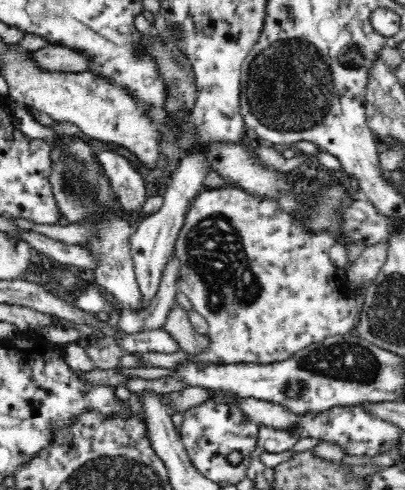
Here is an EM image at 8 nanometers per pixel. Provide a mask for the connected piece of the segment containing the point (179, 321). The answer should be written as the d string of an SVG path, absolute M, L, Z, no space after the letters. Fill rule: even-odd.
M173 299L171 307L169 307L165 324L161 329L171 335L178 344L178 348L188 354L205 352L208 347L208 339L200 337L195 332L189 313L176 299Z

